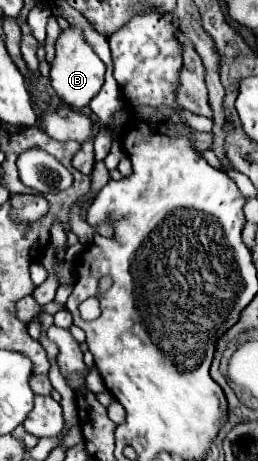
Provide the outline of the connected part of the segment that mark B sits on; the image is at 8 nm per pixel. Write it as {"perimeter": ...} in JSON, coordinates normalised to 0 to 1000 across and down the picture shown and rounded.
{"perimeter":[[[295,56],[240,65],[240,74],[217,87],[217,121],[209,121],[209,134],[194,148],[194,182],[217,195],[217,204],[264,230],[326,234],[388,200],[388,191],[403,182],[403,156],[411,156],[411,143],[364,113],[364,104],[341,100],[326,69]]]}

